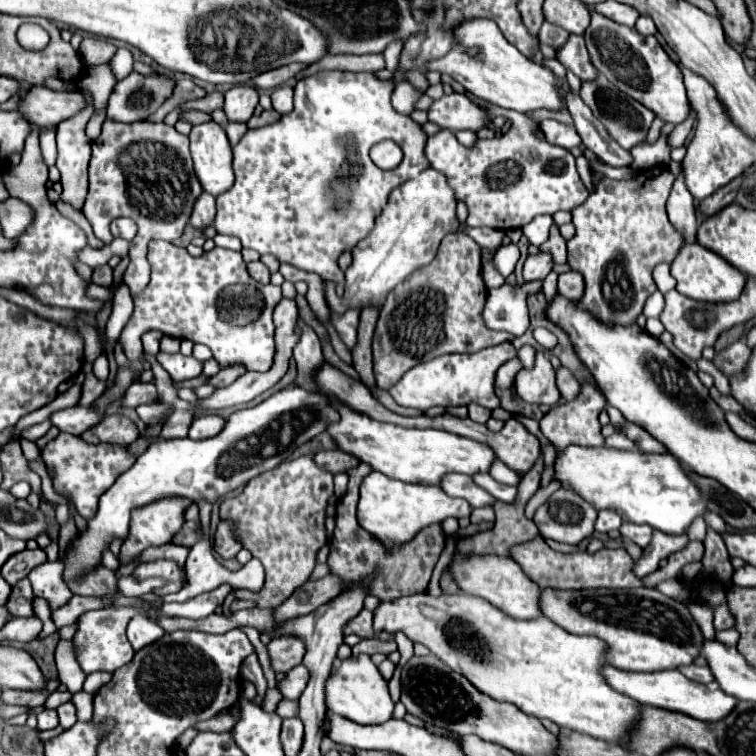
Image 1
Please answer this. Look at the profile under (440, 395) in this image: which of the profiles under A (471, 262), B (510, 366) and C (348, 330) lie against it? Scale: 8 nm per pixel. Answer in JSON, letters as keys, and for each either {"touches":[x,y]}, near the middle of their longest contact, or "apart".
{"A":{"touches":[446,354]},"B":{"touches":[499,367]},"C":"apart"}

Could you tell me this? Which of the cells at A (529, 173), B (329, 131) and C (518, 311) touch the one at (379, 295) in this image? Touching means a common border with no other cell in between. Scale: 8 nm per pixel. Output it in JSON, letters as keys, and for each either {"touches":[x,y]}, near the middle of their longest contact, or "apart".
{"A":{"touches":[446,179]},"B":{"touches":[383,203]},"C":"apart"}

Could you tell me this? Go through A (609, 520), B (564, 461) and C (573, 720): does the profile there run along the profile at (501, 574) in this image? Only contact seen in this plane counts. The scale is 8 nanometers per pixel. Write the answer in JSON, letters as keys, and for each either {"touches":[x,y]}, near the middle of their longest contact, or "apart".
{"A":"apart","B":"apart","C":{"touches":[500,608]}}

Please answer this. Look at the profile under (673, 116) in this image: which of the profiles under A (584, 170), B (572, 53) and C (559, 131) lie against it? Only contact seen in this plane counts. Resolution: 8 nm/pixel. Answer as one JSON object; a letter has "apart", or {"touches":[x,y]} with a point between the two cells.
{"A":"apart","B":{"touches":[589,55]},"C":"apart"}

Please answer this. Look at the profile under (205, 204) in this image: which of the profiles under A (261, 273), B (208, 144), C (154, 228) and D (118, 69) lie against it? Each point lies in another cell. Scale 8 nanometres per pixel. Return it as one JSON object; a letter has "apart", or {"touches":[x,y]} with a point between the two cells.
{"A":"apart","B":{"touches":[209,193]},"C":{"touches":[192,208]},"D":"apart"}

